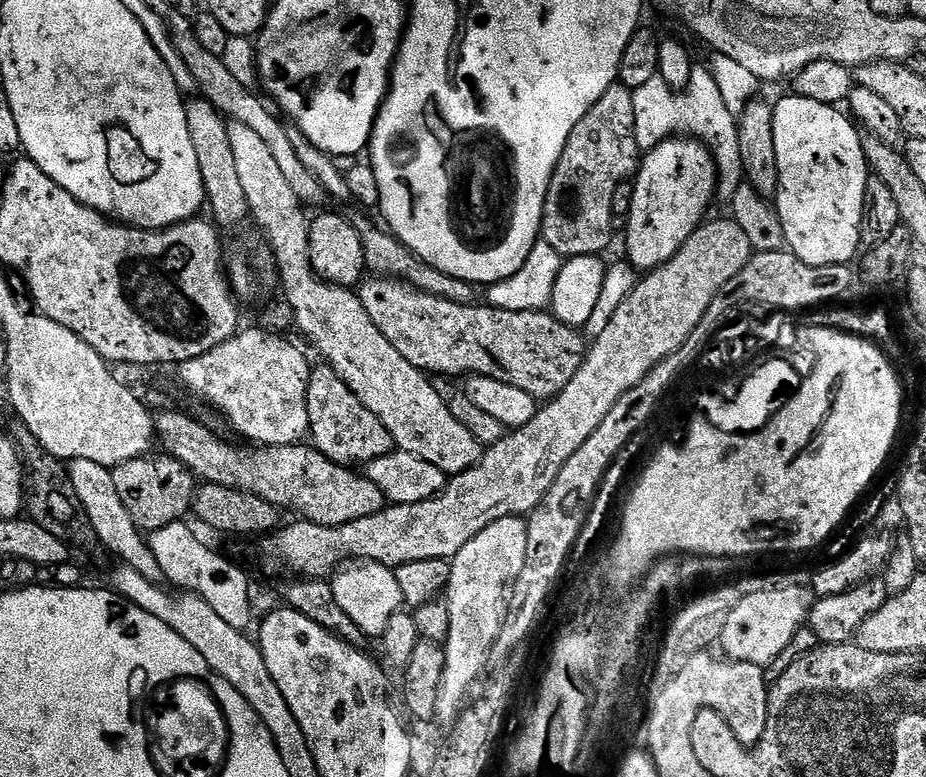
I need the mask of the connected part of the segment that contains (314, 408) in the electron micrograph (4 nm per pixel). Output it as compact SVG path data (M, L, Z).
M327 366L312 368L308 379L306 410L308 411L308 436L313 448L316 448L336 464L345 466L367 466L374 458L385 456L393 451L394 445L390 430L338 378L333 368Z

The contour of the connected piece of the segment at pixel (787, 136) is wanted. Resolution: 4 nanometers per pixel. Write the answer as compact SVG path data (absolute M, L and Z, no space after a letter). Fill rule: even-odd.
M787 95L775 101L773 107L774 147L778 166L774 207L782 222L787 251L810 266L851 265L852 259L857 259L862 248L860 229L864 226L864 197L868 195L870 179L870 169L860 141L861 129L839 107L814 102L814 98Z

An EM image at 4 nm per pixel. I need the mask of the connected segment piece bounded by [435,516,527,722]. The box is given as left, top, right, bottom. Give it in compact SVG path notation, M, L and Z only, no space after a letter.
M507 516L498 518L498 522L490 522L486 530L474 534L474 538L470 538L470 542L466 542L466 546L462 546L462 550L452 557L446 589L450 624L448 637L442 642L444 673L436 702L437 721L452 722L460 714L465 703L464 695L479 674L480 667L486 663L486 657L505 621L504 591L509 591L510 585L524 568L526 558L527 526L518 516Z

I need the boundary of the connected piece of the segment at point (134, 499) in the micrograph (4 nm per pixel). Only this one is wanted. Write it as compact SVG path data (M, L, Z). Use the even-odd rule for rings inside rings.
M167 454L156 455L139 456L111 469L118 498L122 498L122 506L130 510L130 518L134 518L136 525L148 534L162 526L183 521L184 515L189 515L192 497L198 487L192 473L182 462Z

